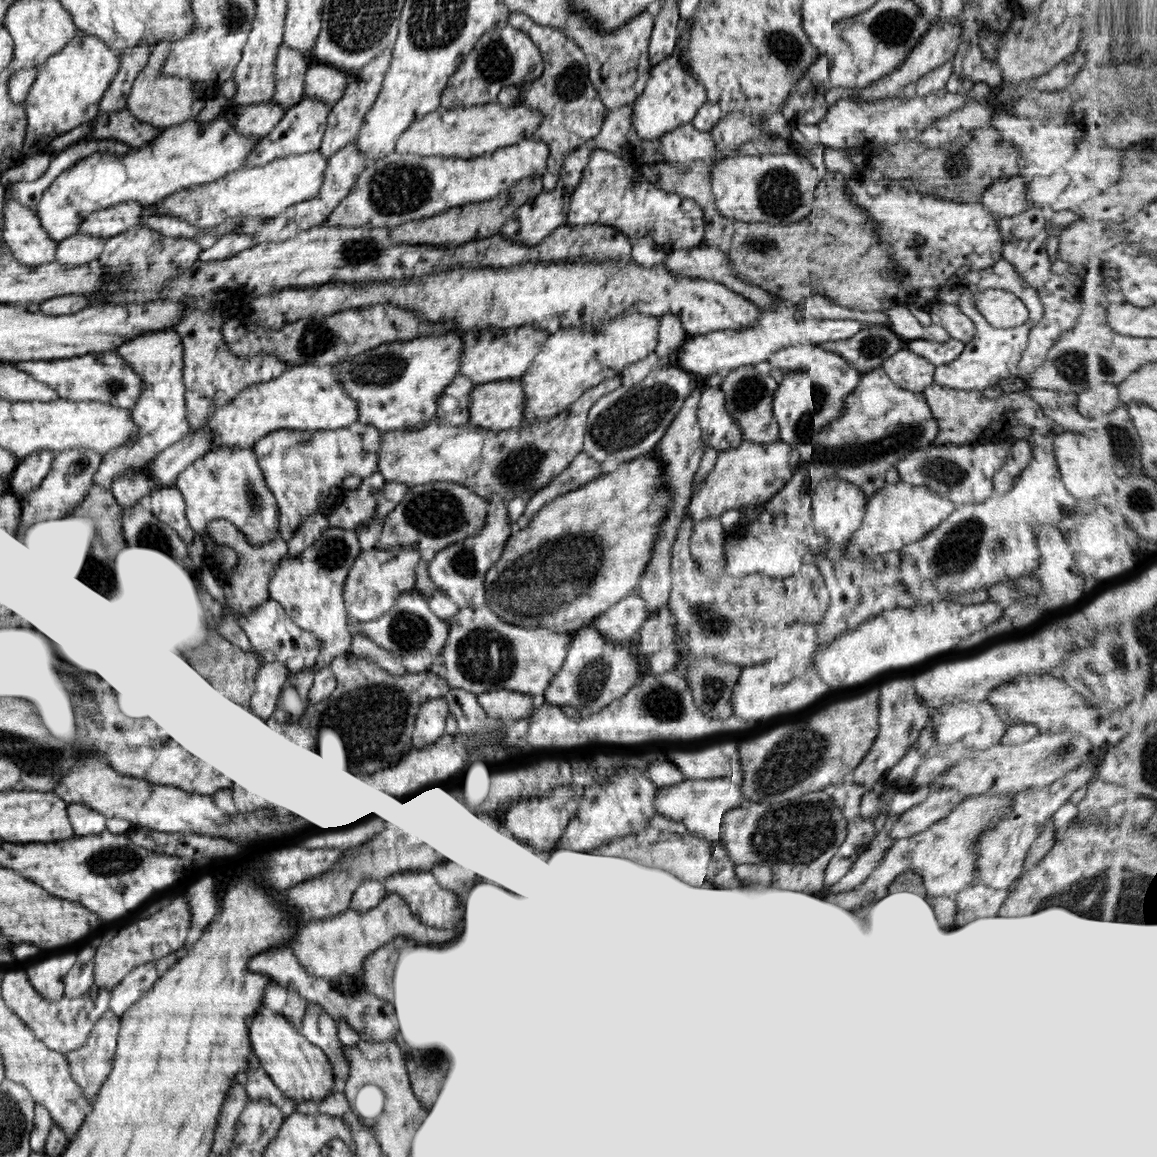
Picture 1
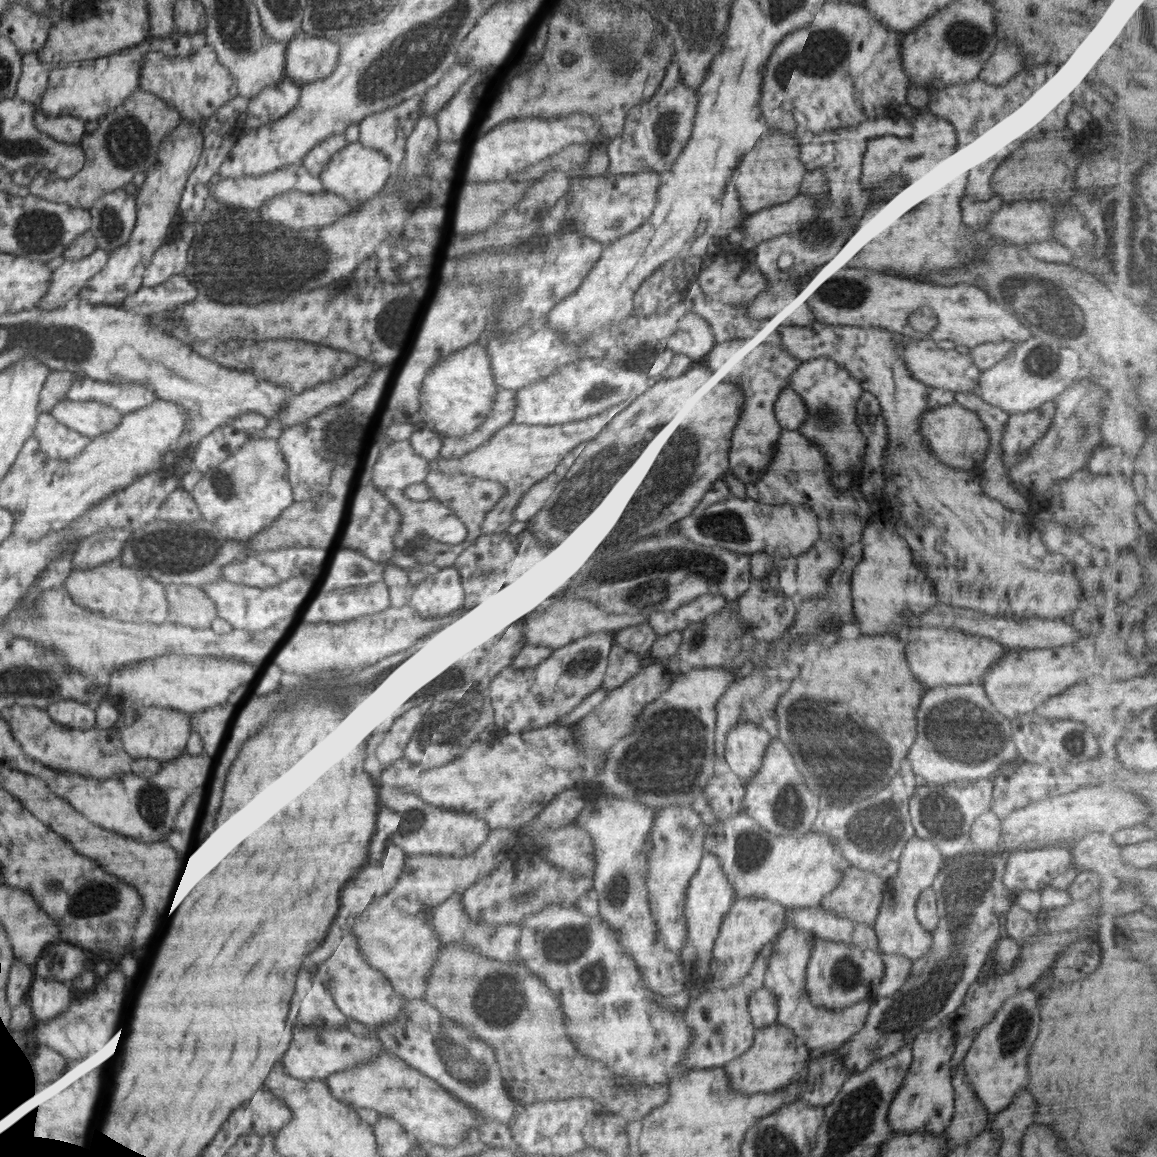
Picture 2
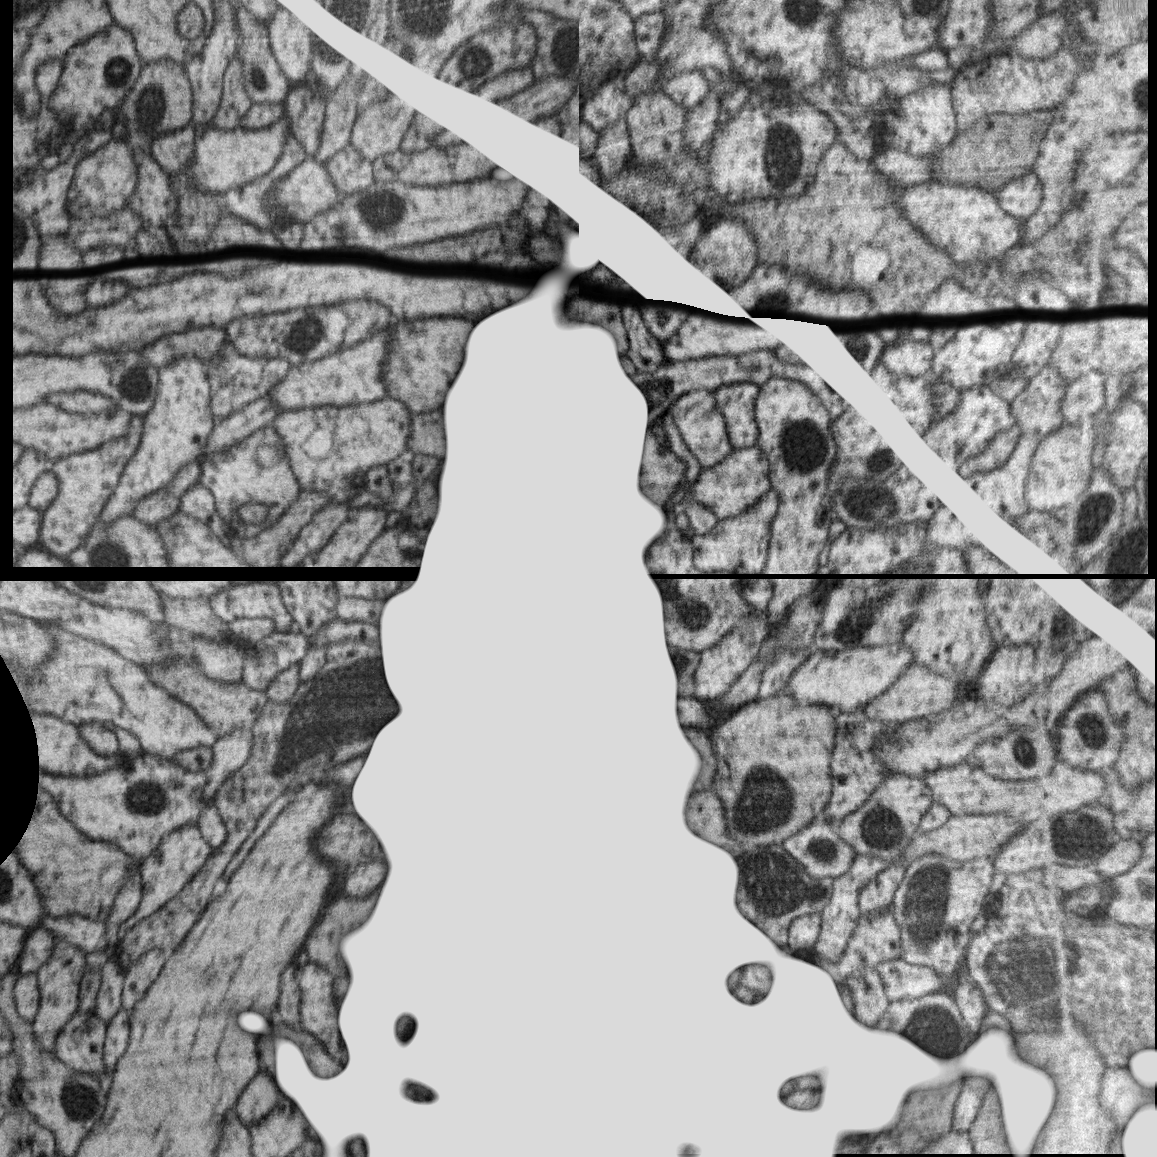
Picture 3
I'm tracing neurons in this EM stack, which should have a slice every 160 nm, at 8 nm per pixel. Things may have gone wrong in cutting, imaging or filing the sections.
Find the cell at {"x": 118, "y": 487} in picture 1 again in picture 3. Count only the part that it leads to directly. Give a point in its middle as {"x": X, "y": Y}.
{"x": 158, "y": 507}

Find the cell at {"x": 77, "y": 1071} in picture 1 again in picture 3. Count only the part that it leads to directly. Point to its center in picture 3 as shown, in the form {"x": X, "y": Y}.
{"x": 117, "y": 1031}

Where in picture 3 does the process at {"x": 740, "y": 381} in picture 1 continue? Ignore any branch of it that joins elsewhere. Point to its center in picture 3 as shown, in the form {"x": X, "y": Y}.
{"x": 737, "y": 403}

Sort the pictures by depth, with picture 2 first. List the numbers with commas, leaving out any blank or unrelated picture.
2, 3, 1

